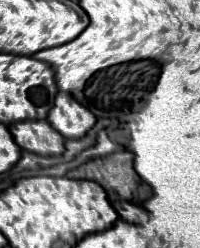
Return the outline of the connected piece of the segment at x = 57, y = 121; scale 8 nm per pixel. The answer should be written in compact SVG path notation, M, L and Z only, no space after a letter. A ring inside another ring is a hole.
M58 93L54 107L48 111L48 123L62 133L64 139L84 137L96 123L96 117L68 93Z

